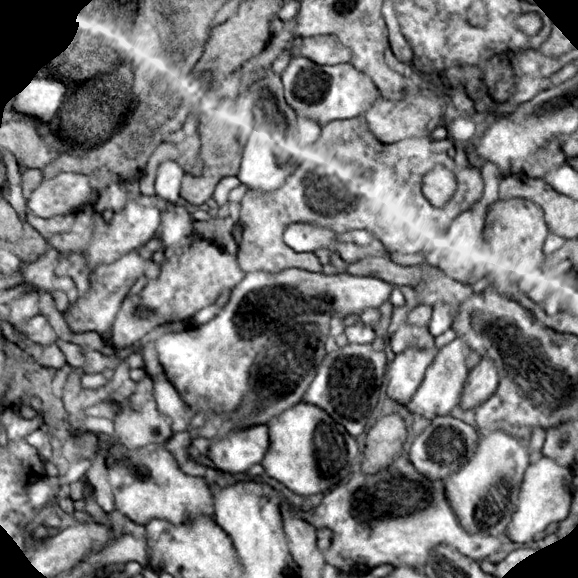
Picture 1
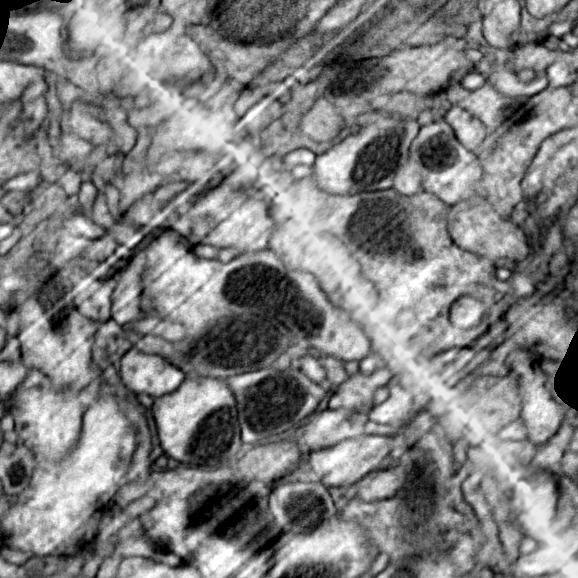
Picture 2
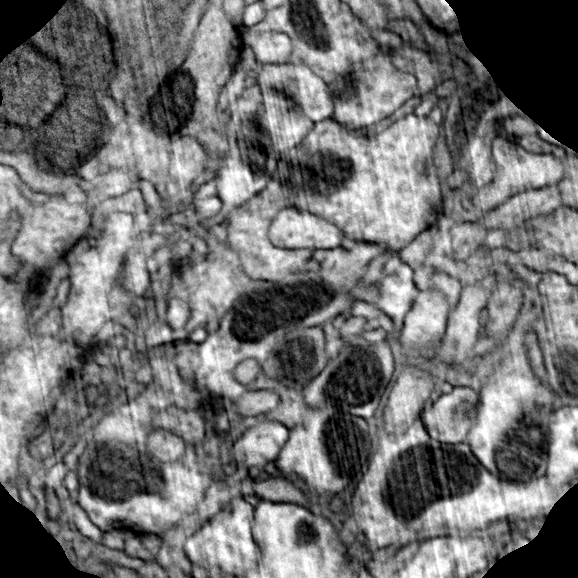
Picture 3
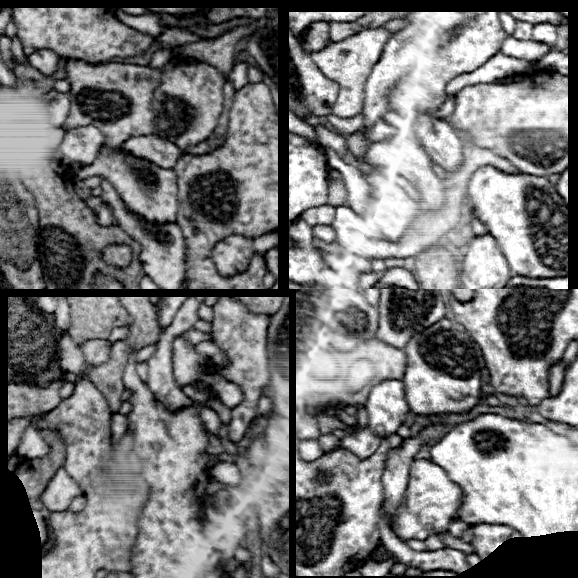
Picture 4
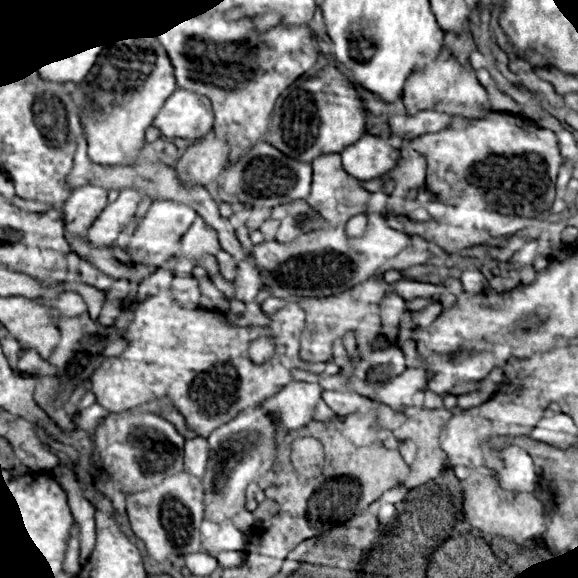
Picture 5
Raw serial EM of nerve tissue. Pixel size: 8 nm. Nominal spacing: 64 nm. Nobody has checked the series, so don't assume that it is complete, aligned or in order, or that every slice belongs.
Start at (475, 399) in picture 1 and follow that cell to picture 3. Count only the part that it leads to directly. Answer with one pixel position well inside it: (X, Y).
(503, 306)

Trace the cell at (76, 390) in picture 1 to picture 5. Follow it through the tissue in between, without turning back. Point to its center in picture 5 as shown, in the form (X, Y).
(511, 162)

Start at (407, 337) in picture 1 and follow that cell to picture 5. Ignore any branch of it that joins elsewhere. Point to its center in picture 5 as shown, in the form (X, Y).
(200, 239)

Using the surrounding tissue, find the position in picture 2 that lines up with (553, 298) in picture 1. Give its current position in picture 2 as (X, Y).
(483, 469)

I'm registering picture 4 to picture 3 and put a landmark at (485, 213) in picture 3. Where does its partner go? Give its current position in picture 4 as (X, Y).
(359, 115)

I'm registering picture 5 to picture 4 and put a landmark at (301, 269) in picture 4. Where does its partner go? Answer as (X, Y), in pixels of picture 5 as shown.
(243, 281)

